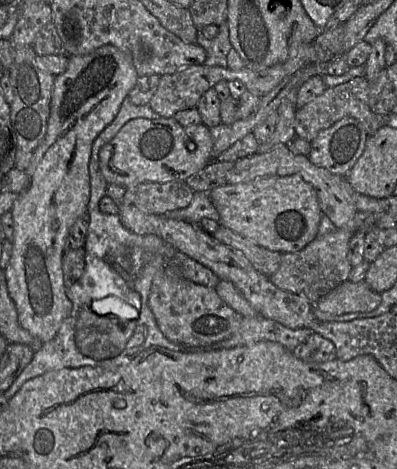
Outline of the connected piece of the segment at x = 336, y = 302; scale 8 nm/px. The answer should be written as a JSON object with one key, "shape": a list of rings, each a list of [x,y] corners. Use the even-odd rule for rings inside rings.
{"shape":[[[346,280],[323,295],[314,306],[329,314],[342,315],[371,312],[380,303],[381,293],[373,291],[364,280],[358,283]]]}

